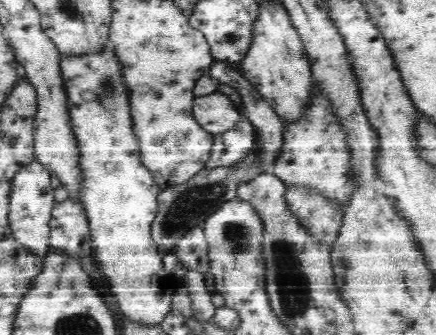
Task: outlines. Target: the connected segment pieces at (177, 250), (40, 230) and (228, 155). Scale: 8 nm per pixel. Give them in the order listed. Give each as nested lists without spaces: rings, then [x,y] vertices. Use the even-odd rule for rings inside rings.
[[[201,225],[192,226],[188,233],[182,235],[174,244],[171,253],[178,260],[180,267],[186,271],[209,271],[209,247]]]
[[[38,161],[31,162],[25,166],[11,182],[11,197],[9,198],[9,225],[12,228],[15,242],[43,261],[48,252],[49,228],[48,224],[55,205],[55,188],[53,176],[43,164]]]
[[[246,119],[221,133],[213,133],[211,157],[205,168],[216,168],[242,160],[254,146],[254,127]]]

